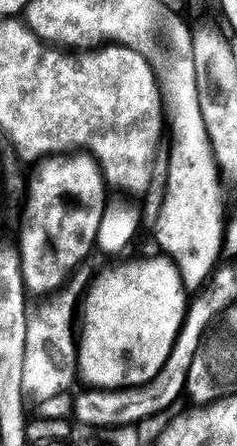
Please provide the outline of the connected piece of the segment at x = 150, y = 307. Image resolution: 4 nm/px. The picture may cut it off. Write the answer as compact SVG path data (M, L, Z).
M158 255L159 257L143 257L140 261L123 261L120 265L111 265L108 269L103 269L95 277L95 282L91 285L91 290L81 301L81 319L83 315L83 333L78 334L78 376L82 379L85 386L92 390L121 390L129 389L131 386L142 386L149 384L155 376L157 376L166 365L166 361L170 357L170 353L174 351L174 347L179 339L179 334L182 332L184 322L188 317L189 290L183 285L181 271L175 262L167 255Z

